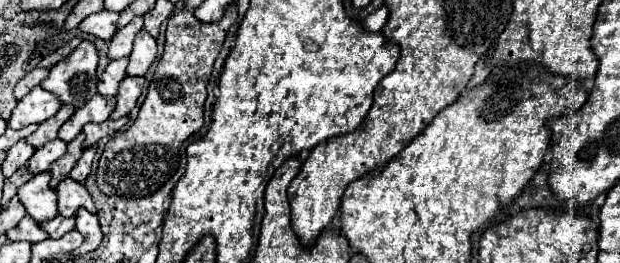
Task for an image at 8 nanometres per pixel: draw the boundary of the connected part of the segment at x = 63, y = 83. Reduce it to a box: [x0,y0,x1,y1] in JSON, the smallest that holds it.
[41,41,97,109]

